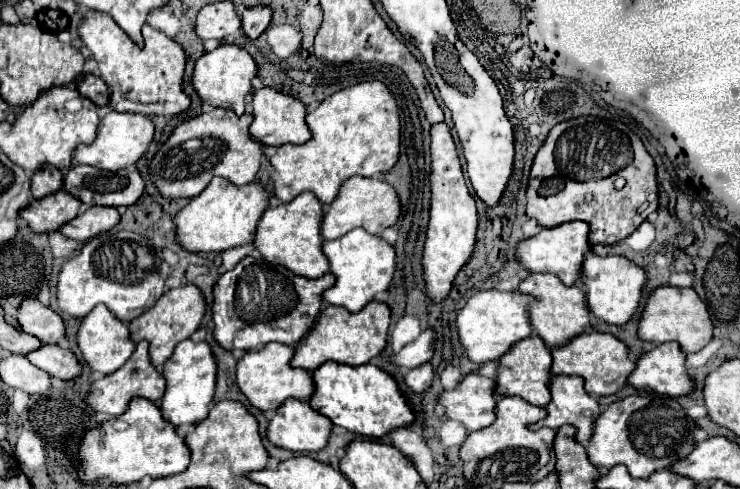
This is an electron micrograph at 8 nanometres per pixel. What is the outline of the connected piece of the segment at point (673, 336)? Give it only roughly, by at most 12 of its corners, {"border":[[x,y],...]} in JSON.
{"border":[[656,288],[638,336],[702,350],[714,332],[694,288]]}

